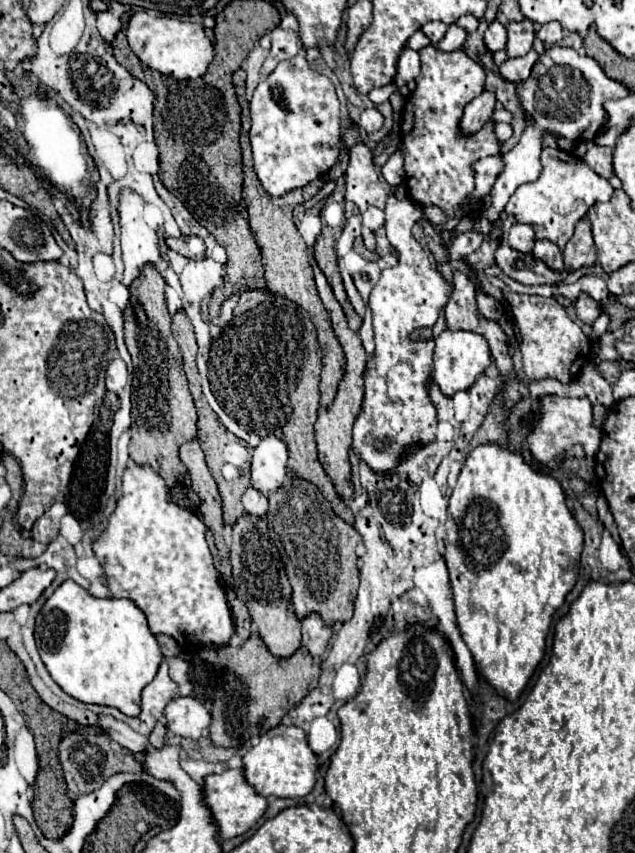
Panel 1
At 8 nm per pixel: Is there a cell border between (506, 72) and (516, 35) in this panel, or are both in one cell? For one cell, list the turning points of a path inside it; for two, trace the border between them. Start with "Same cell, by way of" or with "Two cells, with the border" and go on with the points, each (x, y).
Two cells, with the border (508, 57), (518, 58), (519, 56), (525, 56), (525, 54), (527, 54), (527, 52), (529, 52), (529, 50), (532, 49)

